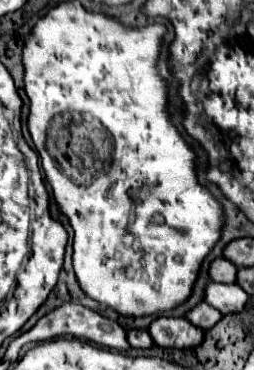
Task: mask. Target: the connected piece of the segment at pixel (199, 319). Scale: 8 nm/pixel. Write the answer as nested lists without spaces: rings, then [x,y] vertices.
[[[198,303],[194,309],[190,309],[188,313],[186,313],[186,319],[192,323],[192,325],[196,325],[196,327],[200,327],[200,329],[210,329],[212,325],[216,325],[216,321],[220,321],[220,313],[216,311],[216,309],[212,309],[210,305],[206,305],[206,303]]]

